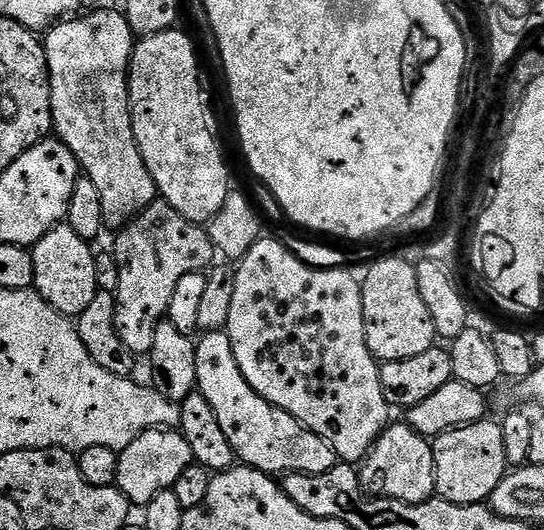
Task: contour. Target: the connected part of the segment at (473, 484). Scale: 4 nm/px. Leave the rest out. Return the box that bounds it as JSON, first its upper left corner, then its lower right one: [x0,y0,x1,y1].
[432,419,510,505]

